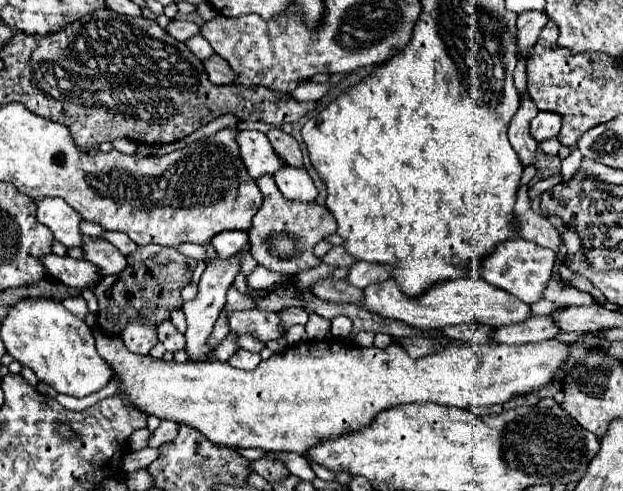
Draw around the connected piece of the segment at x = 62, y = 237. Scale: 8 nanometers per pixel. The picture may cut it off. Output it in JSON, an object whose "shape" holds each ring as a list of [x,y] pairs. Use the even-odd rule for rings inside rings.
{"shape":[[[40,198],[34,200],[36,204],[36,218],[40,224],[52,230],[54,240],[62,242],[64,246],[80,246],[80,228],[78,224],[82,222],[80,214],[72,210],[62,198]]]}

